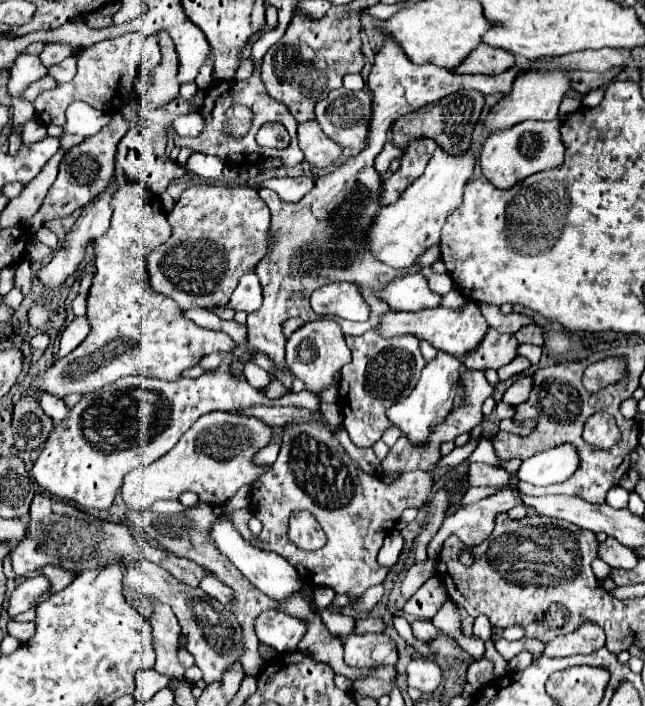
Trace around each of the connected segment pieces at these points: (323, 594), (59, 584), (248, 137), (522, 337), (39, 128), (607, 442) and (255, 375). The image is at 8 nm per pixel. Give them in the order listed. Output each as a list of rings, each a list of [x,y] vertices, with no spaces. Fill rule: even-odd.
[[[316,587],[314,597],[312,597],[312,611],[320,611],[320,609],[330,607],[334,595],[336,593],[332,589],[328,589],[328,587]]]
[[[47,565],[43,568],[42,573],[52,581],[54,591],[64,589],[75,578],[74,573],[70,572],[70,569],[62,569],[60,566]]]
[[[256,71],[252,77],[244,79],[244,81],[226,81],[222,83],[224,87],[211,87],[206,92],[204,103],[200,109],[201,115],[204,117],[205,125],[204,131],[196,137],[196,139],[190,139],[190,137],[176,137],[176,145],[178,147],[190,147],[192,151],[200,151],[200,153],[208,153],[208,155],[218,155],[222,161],[226,163],[238,163],[238,165],[254,165],[254,163],[260,163],[260,159],[266,159],[266,157],[276,157],[282,161],[284,167],[294,167],[298,165],[304,155],[298,147],[298,139],[296,139],[296,119],[292,117],[290,109],[272,99],[266,89],[264,89],[264,83],[260,79],[260,73]],[[232,105],[246,105],[250,111],[252,111],[252,125],[250,125],[250,131],[244,135],[244,137],[230,137],[224,133],[224,123],[226,123],[226,111],[232,107]],[[268,121],[278,121],[282,123],[288,133],[290,133],[290,145],[286,149],[264,149],[256,143],[254,139],[254,133],[260,129],[260,125],[268,123]]]
[[[524,325],[522,329],[518,329],[516,333],[516,339],[520,343],[534,343],[534,345],[542,345],[544,339],[542,339],[542,329],[538,325]]]
[[[30,119],[28,123],[24,123],[22,127],[22,141],[26,147],[42,141],[46,137],[46,125],[40,123],[40,119]]]
[[[597,412],[586,421],[584,441],[598,449],[612,449],[621,439],[621,432],[613,417]]]
[[[252,361],[250,363],[246,363],[246,367],[244,367],[244,377],[248,379],[248,383],[252,385],[252,387],[266,387],[270,381],[272,381],[272,377],[268,375],[268,371],[264,371],[264,369],[260,369],[258,365],[254,365]]]

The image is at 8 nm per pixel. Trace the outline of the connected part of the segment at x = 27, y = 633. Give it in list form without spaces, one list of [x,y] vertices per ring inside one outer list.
[[[18,621],[8,623],[8,633],[20,639],[22,643],[26,643],[34,635],[34,629],[36,629],[36,623],[18,623]]]

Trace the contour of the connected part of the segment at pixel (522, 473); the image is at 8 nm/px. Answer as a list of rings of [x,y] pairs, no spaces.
[[[562,443],[526,459],[518,469],[518,479],[532,485],[554,485],[564,483],[578,467],[578,449],[572,443]]]

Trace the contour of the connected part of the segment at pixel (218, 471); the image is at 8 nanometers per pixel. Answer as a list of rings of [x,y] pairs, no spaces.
[[[214,411],[208,413],[180,437],[174,449],[148,467],[138,467],[124,477],[122,495],[132,509],[148,509],[160,499],[178,499],[186,491],[194,491],[200,501],[220,505],[228,501],[242,485],[250,485],[268,467],[256,467],[252,455],[270,443],[272,431],[260,419],[240,413]]]

